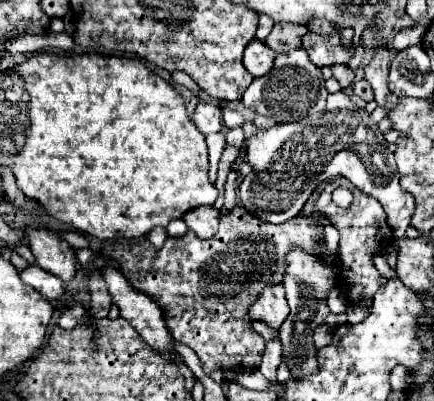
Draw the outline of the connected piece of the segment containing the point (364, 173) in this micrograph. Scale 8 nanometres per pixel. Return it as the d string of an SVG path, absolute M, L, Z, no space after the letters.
M294 122L258 130L244 142L244 162L252 166L252 176L246 176L244 182L238 186L242 206L264 222L280 224L296 218L302 212L306 200L312 196L318 184L330 180L332 176L344 176L356 188L382 204L394 238L404 238L414 214L414 196L402 190L398 182L400 176L396 176L394 154L390 152L384 136L364 136L374 134L372 122L368 124L370 130L366 130L366 122L306 122L300 124L296 136Z

